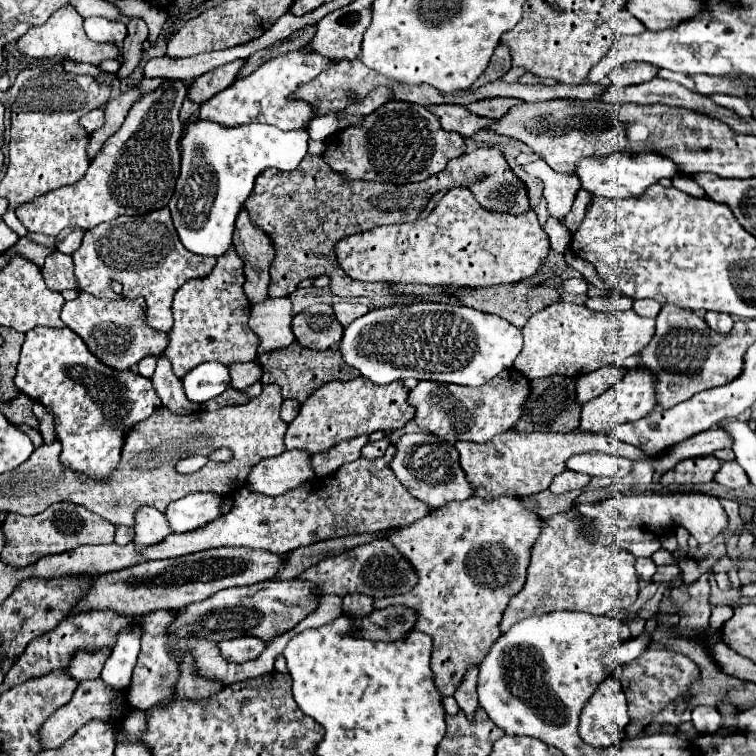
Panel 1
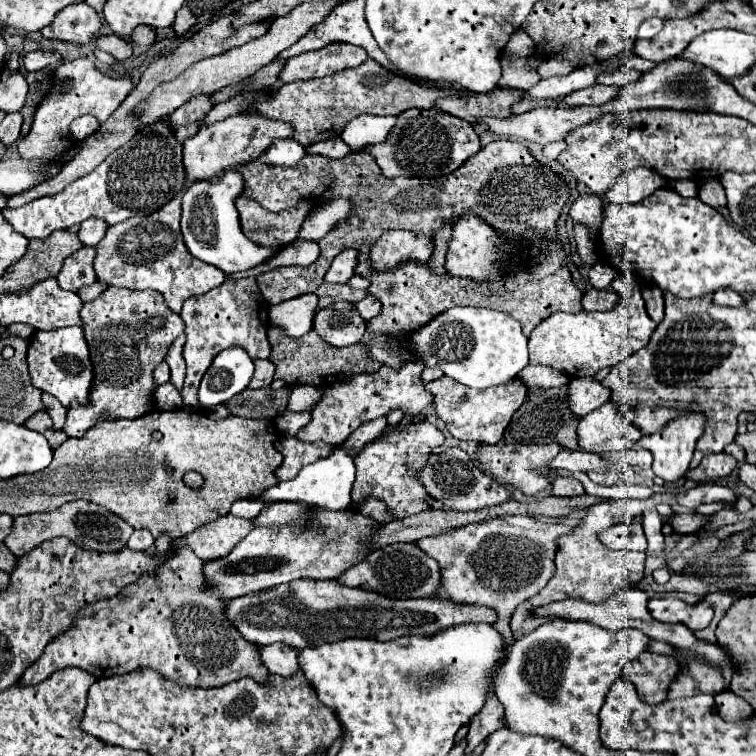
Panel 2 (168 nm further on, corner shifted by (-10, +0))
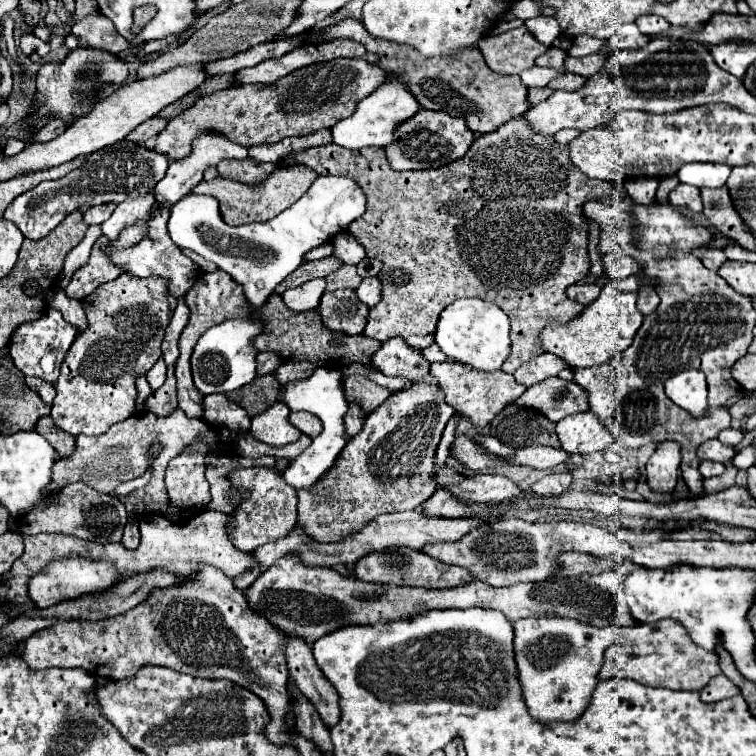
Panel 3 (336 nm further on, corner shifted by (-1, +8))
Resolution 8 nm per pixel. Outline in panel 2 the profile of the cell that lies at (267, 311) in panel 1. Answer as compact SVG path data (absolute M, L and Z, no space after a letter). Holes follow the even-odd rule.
M313 293L283 301L269 307L269 323L283 329L287 337L303 337L313 327L313 317L317 311L317 299Z

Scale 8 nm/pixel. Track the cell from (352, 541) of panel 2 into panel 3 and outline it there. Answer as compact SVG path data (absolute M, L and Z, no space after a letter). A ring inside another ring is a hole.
M420 509L416 511L404 511L404 513L386 513L386 515L378 515L370 525L366 525L362 531L338 541L338 543L316 543L312 537L306 537L306 533L296 525L296 529L284 537L282 541L272 541L270 545L262 545L262 549L254 551L254 557L258 557L258 569L254 569L254 573L246 573L246 577L238 577L238 581L234 581L234 585L244 591L252 585L254 579L258 579L262 575L264 569L268 569L274 561L278 561L280 557L284 557L288 551L298 551L298 557L306 563L306 565L336 565L336 563L356 563L358 559L376 553L376 551L384 551L390 547L410 547L416 551L422 551L424 545L434 545L434 543L450 543L450 541L458 541L462 539L466 533L470 533L472 529L484 525L486 521L480 517L470 517L470 519L430 519L430 517L422 517Z

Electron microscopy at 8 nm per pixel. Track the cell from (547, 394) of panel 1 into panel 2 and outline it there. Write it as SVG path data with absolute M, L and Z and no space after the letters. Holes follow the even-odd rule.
M569 385L539 389L531 387L525 403L515 411L509 427L505 429L505 443L559 443L567 449L577 449L577 425L579 417L569 409Z

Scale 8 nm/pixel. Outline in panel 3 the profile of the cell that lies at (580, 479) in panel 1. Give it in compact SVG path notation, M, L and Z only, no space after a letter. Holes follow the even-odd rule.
M560 473L560 475L546 475L540 481L536 481L530 491L534 491L536 495L560 495L566 493L568 487L572 483L572 475L570 473Z

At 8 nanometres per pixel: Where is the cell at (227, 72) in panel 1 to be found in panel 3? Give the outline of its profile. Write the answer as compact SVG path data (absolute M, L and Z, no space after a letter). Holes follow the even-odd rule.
M152 117L152 119L148 119L148 121L144 121L142 125L138 125L128 137L126 137L126 141L130 141L130 143L144 143L146 139L150 139L150 137L156 137L164 127L166 127L166 119L160 119L160 117Z

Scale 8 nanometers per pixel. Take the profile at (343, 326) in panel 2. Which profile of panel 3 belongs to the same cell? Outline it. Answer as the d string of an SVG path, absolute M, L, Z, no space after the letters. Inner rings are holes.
M338 289L334 293L324 293L320 301L322 321L334 329L348 335L360 335L368 321L370 307L356 297L354 289Z

